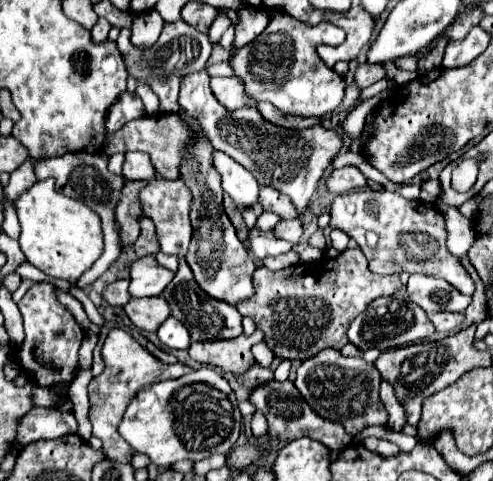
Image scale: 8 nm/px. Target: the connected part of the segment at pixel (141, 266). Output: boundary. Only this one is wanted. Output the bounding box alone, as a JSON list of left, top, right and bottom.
[130,255,174,297]

